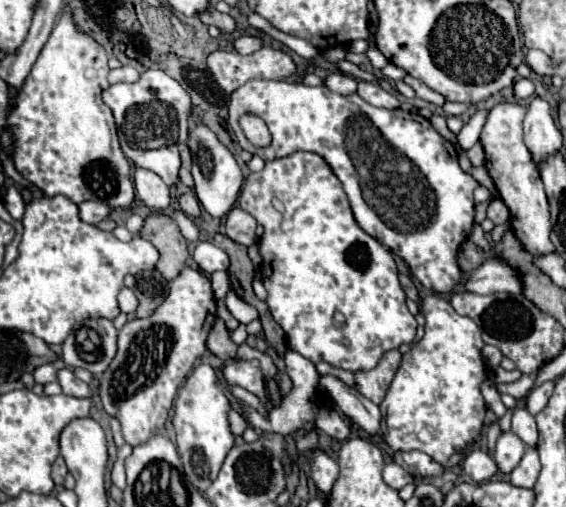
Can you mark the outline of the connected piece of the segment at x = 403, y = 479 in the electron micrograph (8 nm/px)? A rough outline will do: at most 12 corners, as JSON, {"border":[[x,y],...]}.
{"border":[[394,461],[384,465],[382,477],[400,491],[414,477]]}

